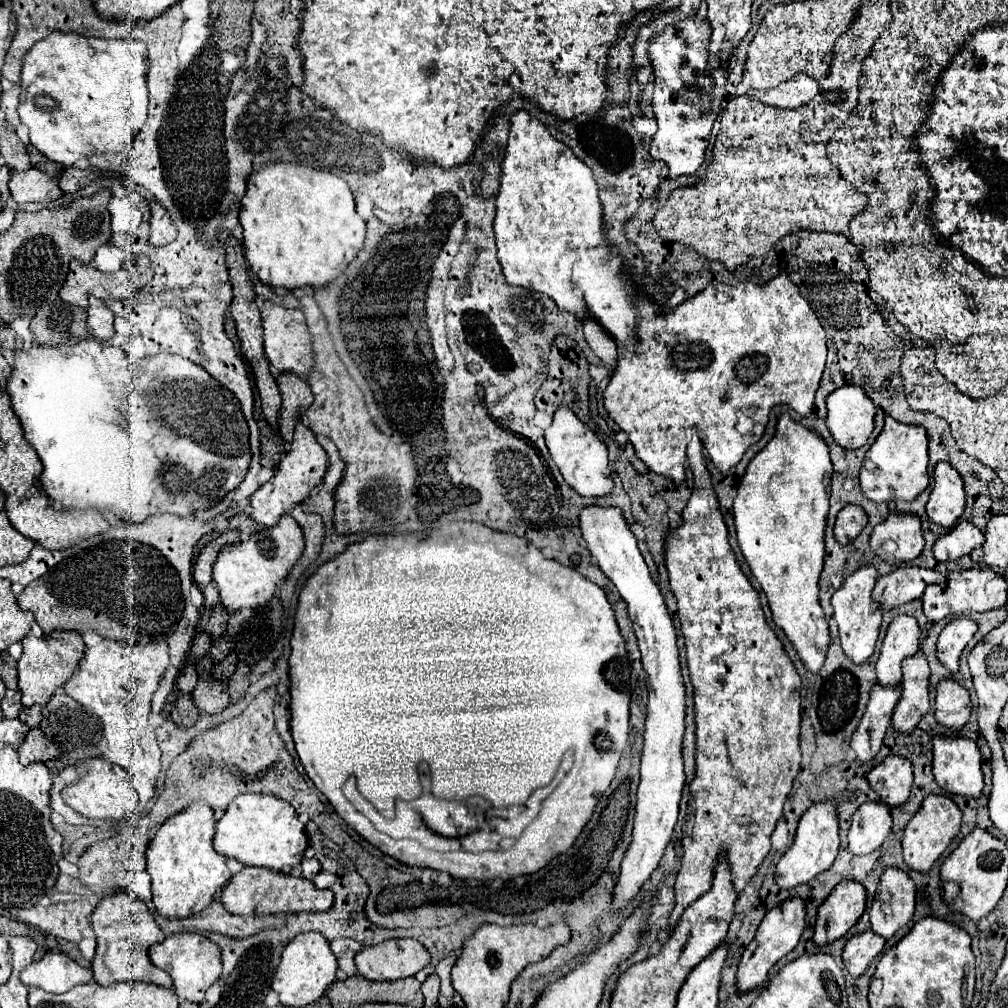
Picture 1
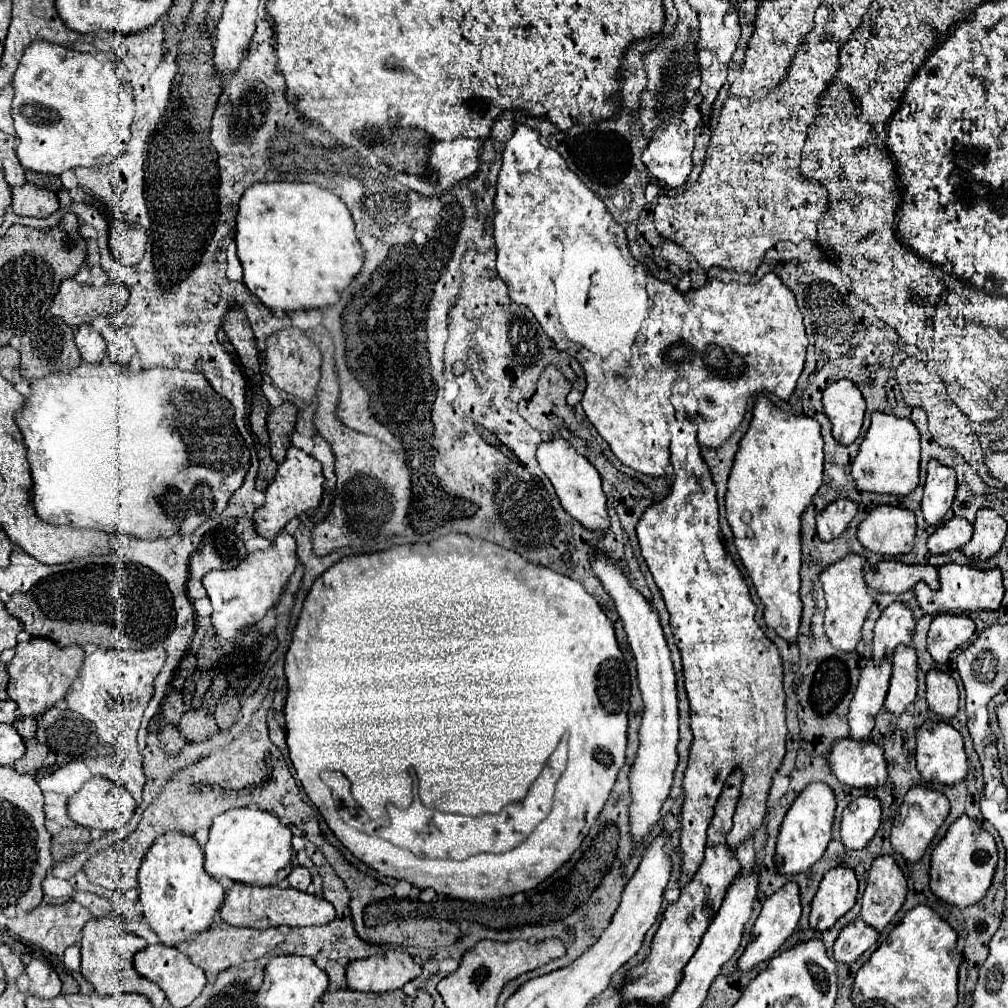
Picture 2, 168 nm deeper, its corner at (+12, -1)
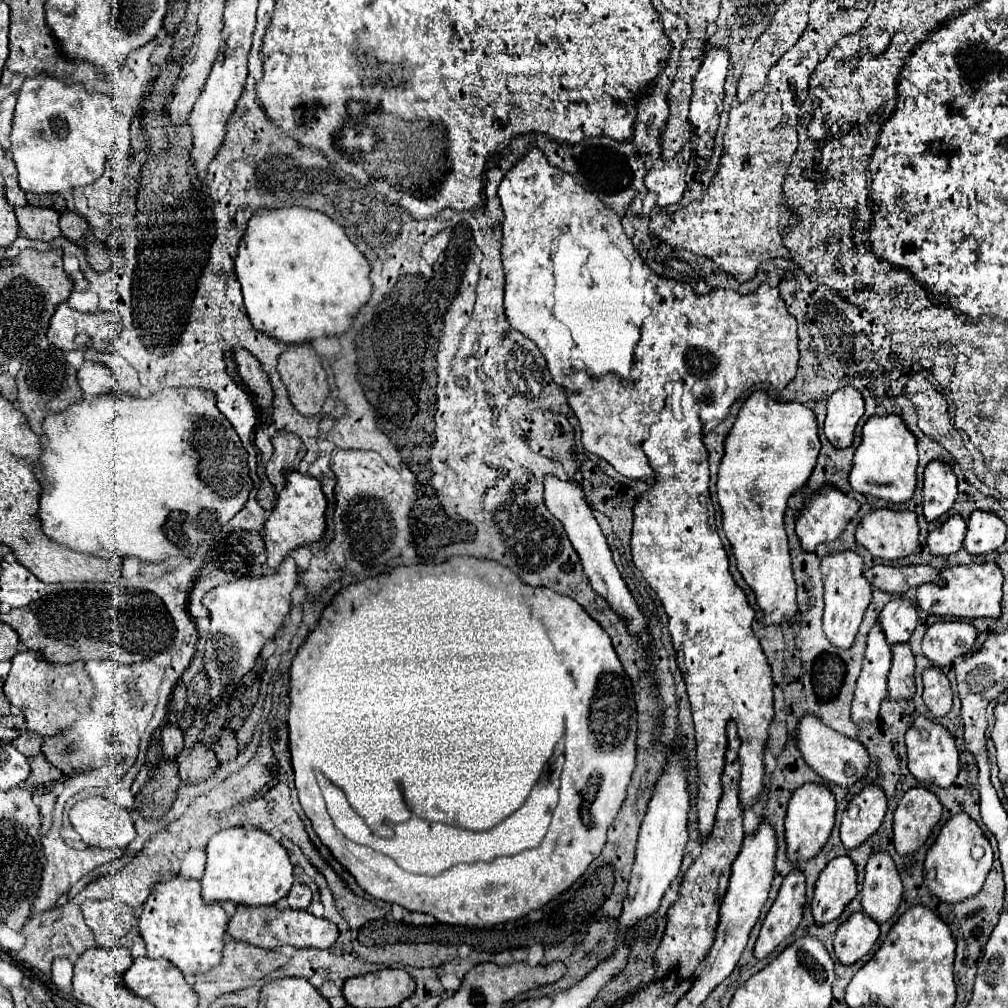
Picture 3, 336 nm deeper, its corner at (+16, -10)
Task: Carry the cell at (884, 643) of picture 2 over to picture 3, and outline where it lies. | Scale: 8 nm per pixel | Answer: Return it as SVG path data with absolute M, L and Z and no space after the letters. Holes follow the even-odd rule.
M898 596L884 606L878 622L886 634L888 644L904 644L910 640L918 624L918 606L912 600Z

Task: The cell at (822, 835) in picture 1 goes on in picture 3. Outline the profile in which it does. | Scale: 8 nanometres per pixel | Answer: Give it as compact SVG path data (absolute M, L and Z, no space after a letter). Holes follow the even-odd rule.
M804 784L794 790L790 802L788 802L788 814L786 814L786 856L788 860L796 862L800 858L814 858L820 848L830 838L830 832L834 828L834 812L836 812L836 800L834 794L824 784Z

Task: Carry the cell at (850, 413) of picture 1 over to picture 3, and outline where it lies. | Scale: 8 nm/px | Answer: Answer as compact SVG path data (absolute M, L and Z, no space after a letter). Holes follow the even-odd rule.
M852 386L836 390L828 400L828 416L824 422L824 436L834 448L848 448L854 438L854 428L864 414L864 400Z

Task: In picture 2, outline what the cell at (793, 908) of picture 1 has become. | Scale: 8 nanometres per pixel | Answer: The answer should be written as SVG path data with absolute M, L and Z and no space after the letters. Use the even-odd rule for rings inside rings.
M786 883L780 891L776 891L772 897L768 897L762 905L762 911L752 927L752 935L750 935L750 943L744 949L742 957L738 959L738 969L742 973L750 971L752 967L756 967L762 961L768 961L780 947L782 943L792 935L792 931L798 925L802 907L800 907L800 893L798 893L798 885L796 883Z

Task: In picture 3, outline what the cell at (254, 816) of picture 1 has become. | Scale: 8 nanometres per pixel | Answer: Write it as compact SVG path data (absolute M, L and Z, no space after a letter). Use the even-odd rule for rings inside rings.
M228 828L214 834L206 848L206 872L202 876L204 902L234 902L248 906L272 906L284 898L292 884L292 864L284 846L262 830Z

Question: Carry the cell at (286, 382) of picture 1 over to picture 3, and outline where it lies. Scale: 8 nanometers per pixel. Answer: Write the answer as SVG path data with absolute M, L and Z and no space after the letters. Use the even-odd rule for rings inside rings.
M278 434L278 438L272 438L272 444L274 454L266 464L266 476L276 488L280 488L286 482L286 474L298 470L306 454L306 446L296 438L296 434Z

